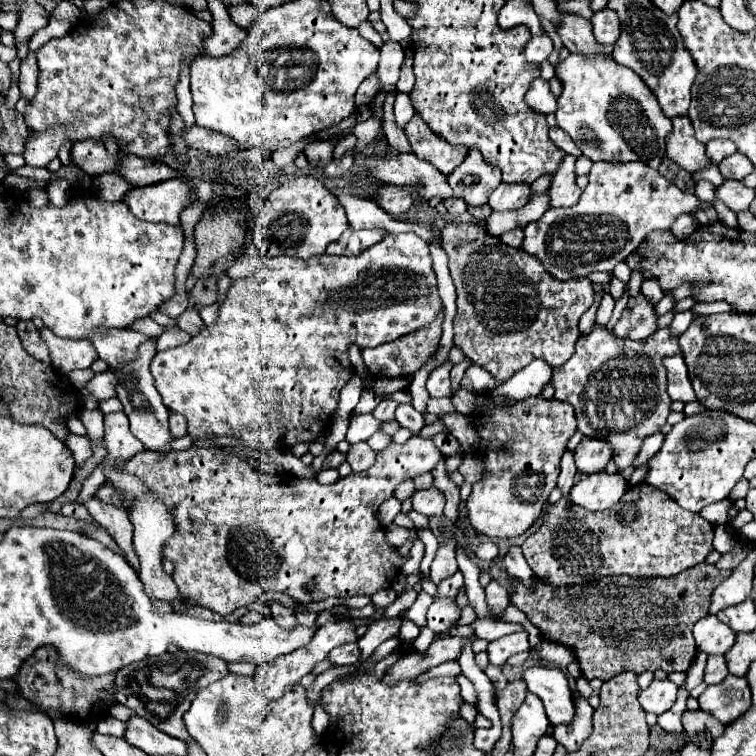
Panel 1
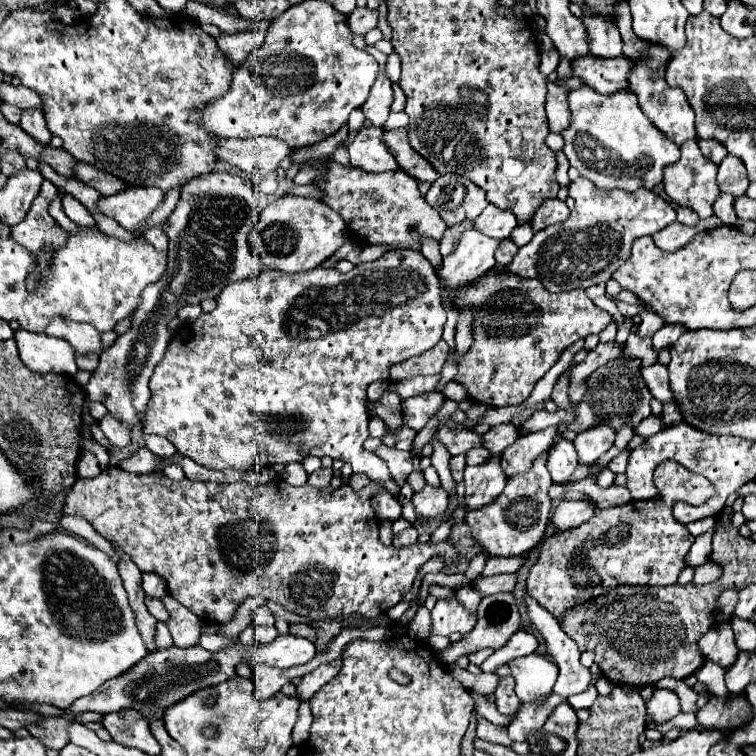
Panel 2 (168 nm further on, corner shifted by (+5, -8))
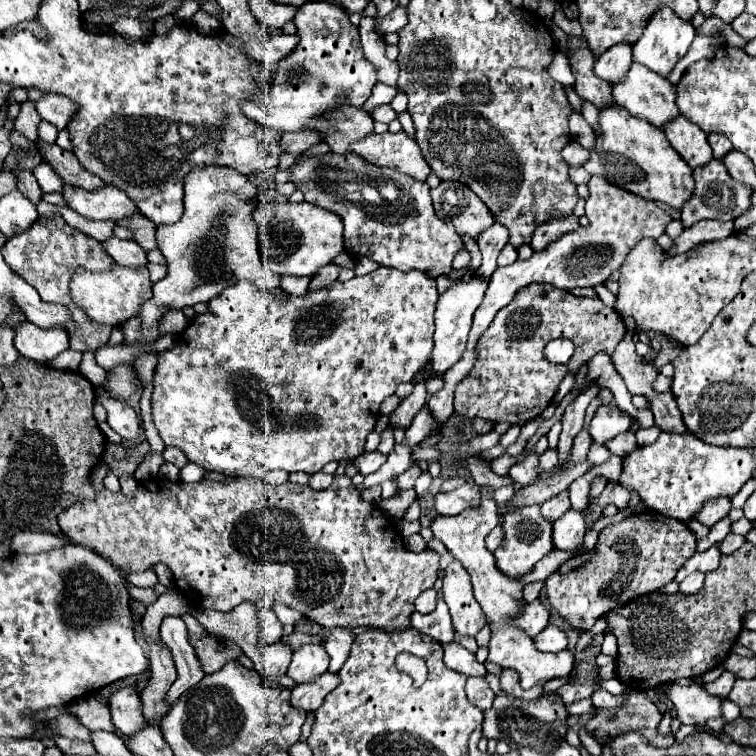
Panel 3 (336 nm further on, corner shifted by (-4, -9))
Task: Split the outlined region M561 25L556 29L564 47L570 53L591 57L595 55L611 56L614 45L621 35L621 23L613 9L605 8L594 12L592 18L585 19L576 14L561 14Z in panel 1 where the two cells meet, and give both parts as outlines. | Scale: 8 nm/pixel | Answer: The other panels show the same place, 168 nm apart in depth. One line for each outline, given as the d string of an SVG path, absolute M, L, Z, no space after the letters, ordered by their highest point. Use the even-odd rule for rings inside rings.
M605 8L594 12L589 19L594 38L599 43L614 46L621 35L621 23L613 9Z
M561 14L561 25L556 29L564 47L570 53L591 57L595 55L611 56L614 47L599 43L592 31L588 19L576 14Z

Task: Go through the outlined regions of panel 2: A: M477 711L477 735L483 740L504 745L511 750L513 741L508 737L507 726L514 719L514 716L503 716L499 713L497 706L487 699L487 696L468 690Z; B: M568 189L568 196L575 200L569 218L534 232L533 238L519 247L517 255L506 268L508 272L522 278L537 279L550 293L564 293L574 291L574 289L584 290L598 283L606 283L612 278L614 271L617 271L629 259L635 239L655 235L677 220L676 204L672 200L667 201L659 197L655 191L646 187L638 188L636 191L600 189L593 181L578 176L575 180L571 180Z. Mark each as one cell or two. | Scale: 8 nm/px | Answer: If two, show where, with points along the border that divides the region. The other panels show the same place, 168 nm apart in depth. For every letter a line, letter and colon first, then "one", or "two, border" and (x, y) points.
A: two, border (479, 715), (484, 716), (495, 725), (505, 728)
B: one

